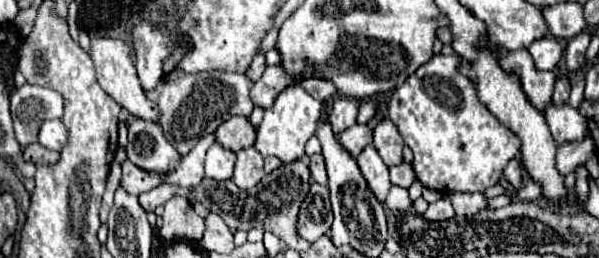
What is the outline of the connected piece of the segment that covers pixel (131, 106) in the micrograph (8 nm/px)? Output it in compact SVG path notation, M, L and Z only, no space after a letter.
M93 37L91 39L91 49L89 57L93 59L95 71L97 71L97 81L99 85L121 105L125 107L131 115L141 117L141 119L151 119L157 121L157 107L145 97L145 91L137 79L135 63L131 59L131 49L121 41L121 39L111 39L111 37Z

